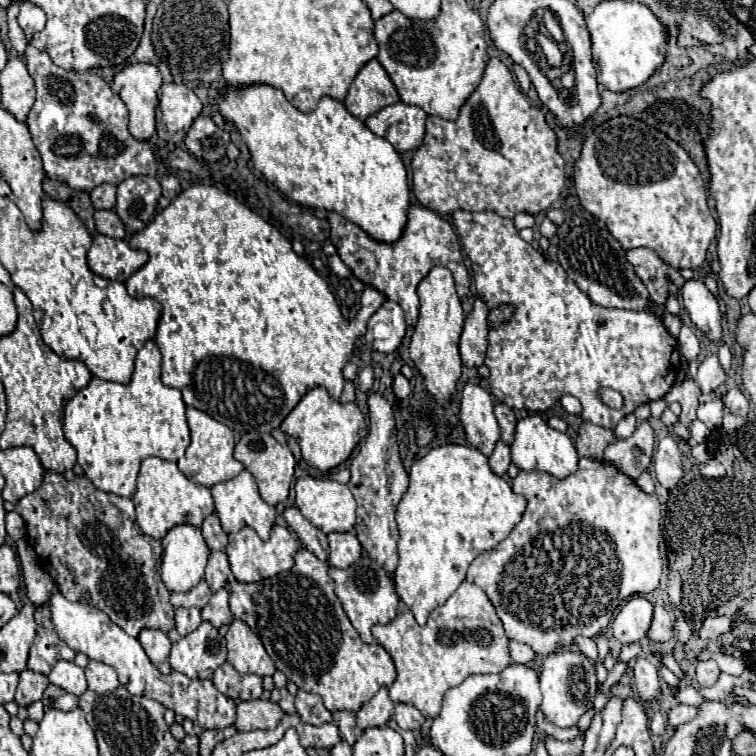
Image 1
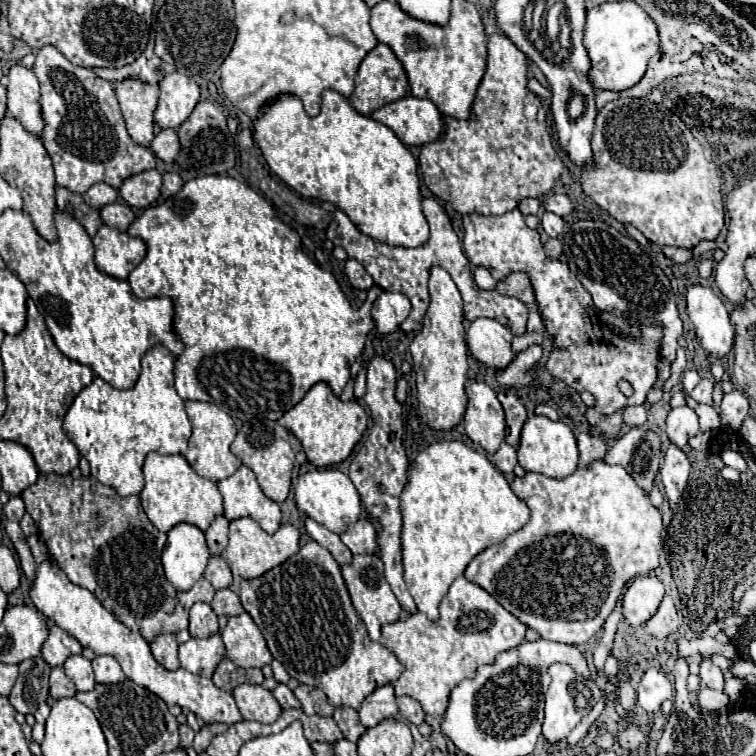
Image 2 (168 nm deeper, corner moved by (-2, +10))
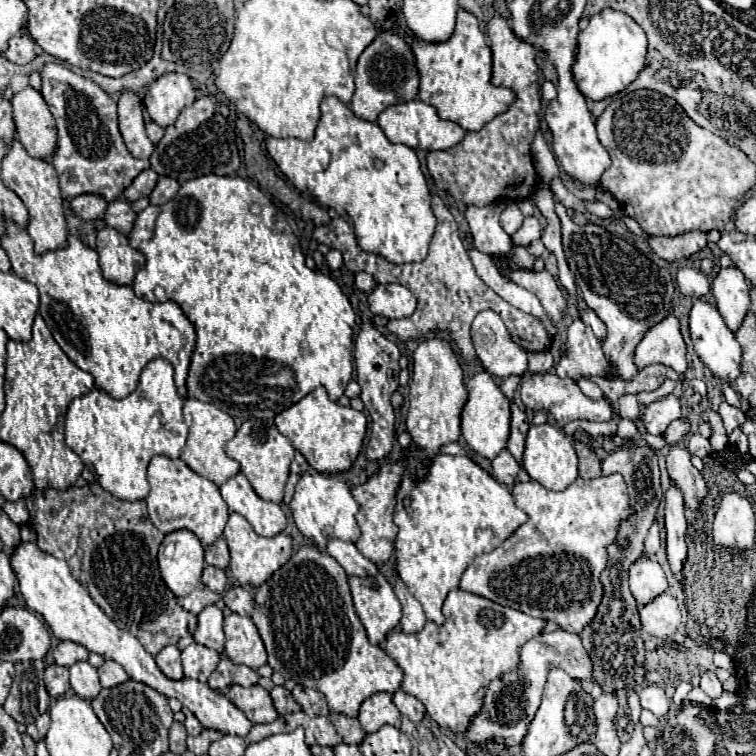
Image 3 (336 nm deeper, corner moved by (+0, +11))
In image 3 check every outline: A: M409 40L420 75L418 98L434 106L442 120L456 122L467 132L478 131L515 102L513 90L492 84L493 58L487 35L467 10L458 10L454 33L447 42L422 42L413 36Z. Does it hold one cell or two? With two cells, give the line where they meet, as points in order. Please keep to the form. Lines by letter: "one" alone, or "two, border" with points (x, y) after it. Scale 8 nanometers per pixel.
A: one

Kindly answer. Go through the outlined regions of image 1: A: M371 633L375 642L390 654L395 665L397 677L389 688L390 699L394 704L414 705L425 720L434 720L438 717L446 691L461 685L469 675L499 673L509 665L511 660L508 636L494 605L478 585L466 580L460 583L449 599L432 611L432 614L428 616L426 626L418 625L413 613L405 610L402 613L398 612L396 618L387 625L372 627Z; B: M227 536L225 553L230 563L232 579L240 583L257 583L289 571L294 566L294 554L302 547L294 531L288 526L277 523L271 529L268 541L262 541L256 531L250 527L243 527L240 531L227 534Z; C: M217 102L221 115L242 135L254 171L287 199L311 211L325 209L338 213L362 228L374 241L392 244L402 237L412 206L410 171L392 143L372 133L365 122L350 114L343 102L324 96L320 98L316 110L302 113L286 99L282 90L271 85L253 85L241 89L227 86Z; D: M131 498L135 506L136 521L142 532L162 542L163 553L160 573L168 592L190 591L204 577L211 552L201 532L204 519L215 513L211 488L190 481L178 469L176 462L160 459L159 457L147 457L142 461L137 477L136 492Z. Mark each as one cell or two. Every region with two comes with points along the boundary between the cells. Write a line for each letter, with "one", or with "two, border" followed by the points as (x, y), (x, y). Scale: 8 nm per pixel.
A: one
B: one
C: one
D: two, border (200, 528), (185, 523), (177, 524), (161, 540)

